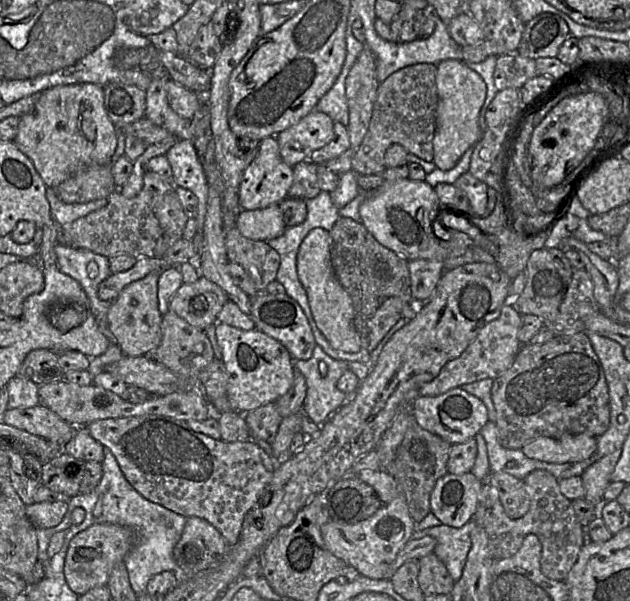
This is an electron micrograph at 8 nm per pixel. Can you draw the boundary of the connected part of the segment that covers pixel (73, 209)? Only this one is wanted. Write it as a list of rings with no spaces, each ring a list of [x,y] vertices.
[[[47,187],[46,198],[50,205],[52,217],[59,226],[72,223],[107,204],[106,199],[94,200],[88,203],[64,203],[57,197],[52,187]]]

